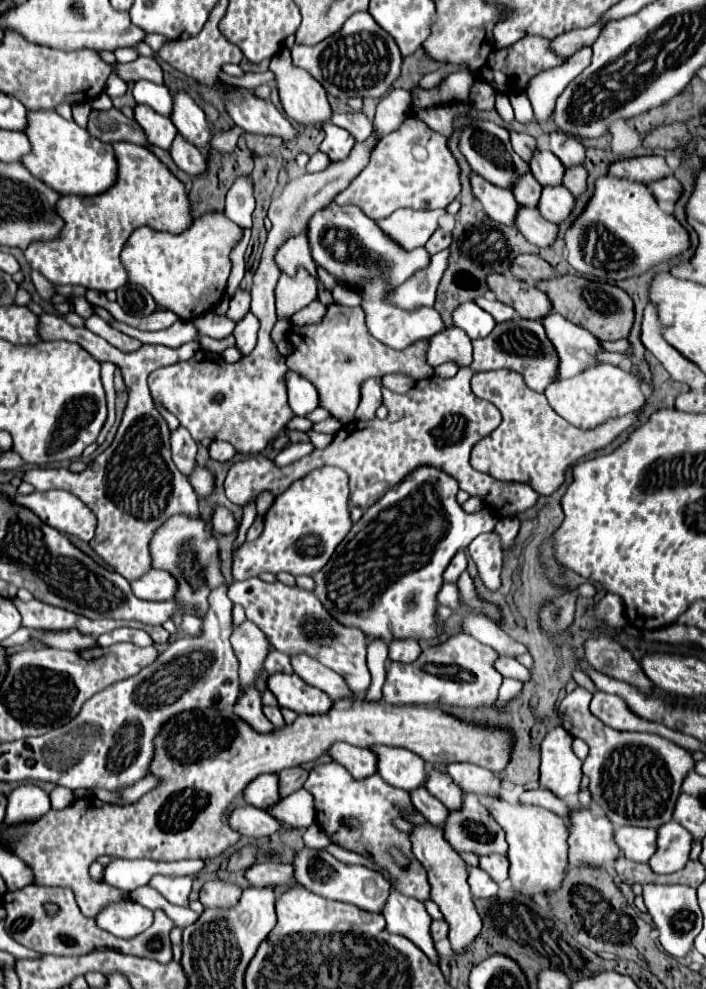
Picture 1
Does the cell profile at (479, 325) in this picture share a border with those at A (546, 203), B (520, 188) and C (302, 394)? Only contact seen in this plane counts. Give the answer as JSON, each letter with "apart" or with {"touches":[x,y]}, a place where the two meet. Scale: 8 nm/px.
{"A":"apart","B":"apart","C":"apart"}

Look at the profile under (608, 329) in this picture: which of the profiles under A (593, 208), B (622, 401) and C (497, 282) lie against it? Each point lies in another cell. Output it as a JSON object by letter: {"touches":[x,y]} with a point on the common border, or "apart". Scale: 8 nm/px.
{"A":{"touches":[591,277]},"B":"apart","C":{"touches":[545,294]}}

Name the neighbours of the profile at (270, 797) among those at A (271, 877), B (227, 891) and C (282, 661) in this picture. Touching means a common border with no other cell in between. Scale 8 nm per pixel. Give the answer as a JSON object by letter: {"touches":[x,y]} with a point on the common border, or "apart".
{"A":"apart","B":"apart","C":"apart"}

